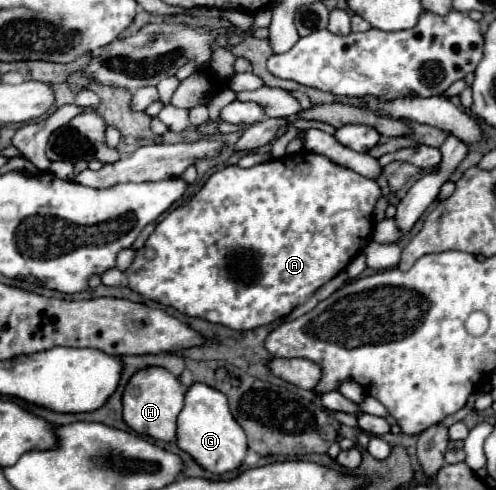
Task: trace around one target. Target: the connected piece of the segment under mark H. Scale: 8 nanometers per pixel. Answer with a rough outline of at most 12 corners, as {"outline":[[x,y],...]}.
{"outline":[[164,368],[136,372],[124,422],[176,442],[186,388]]}

